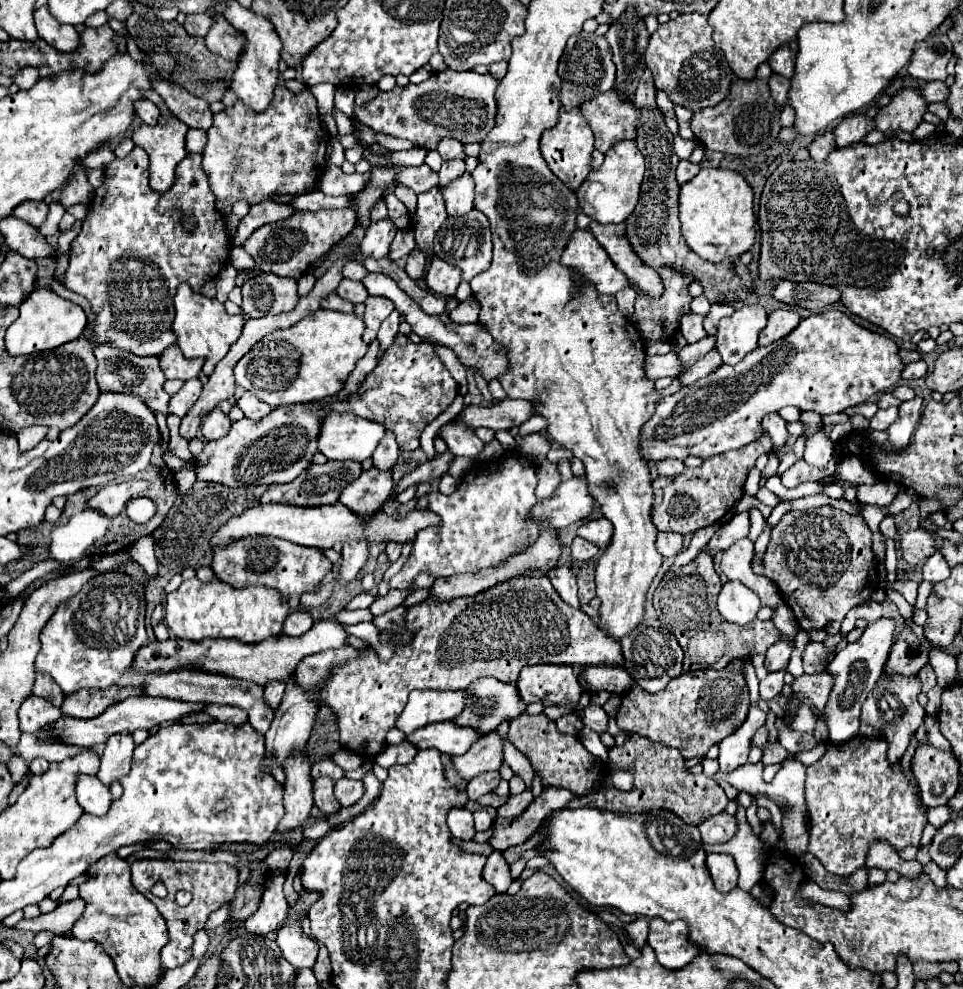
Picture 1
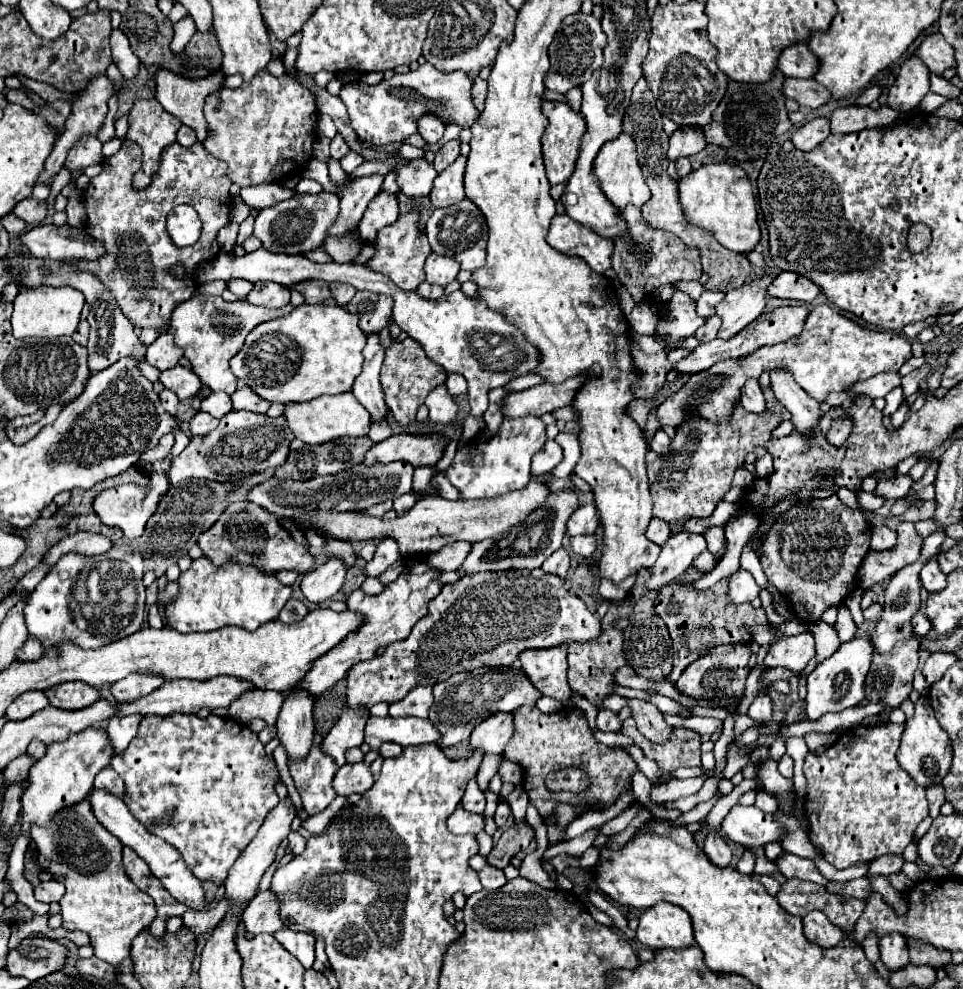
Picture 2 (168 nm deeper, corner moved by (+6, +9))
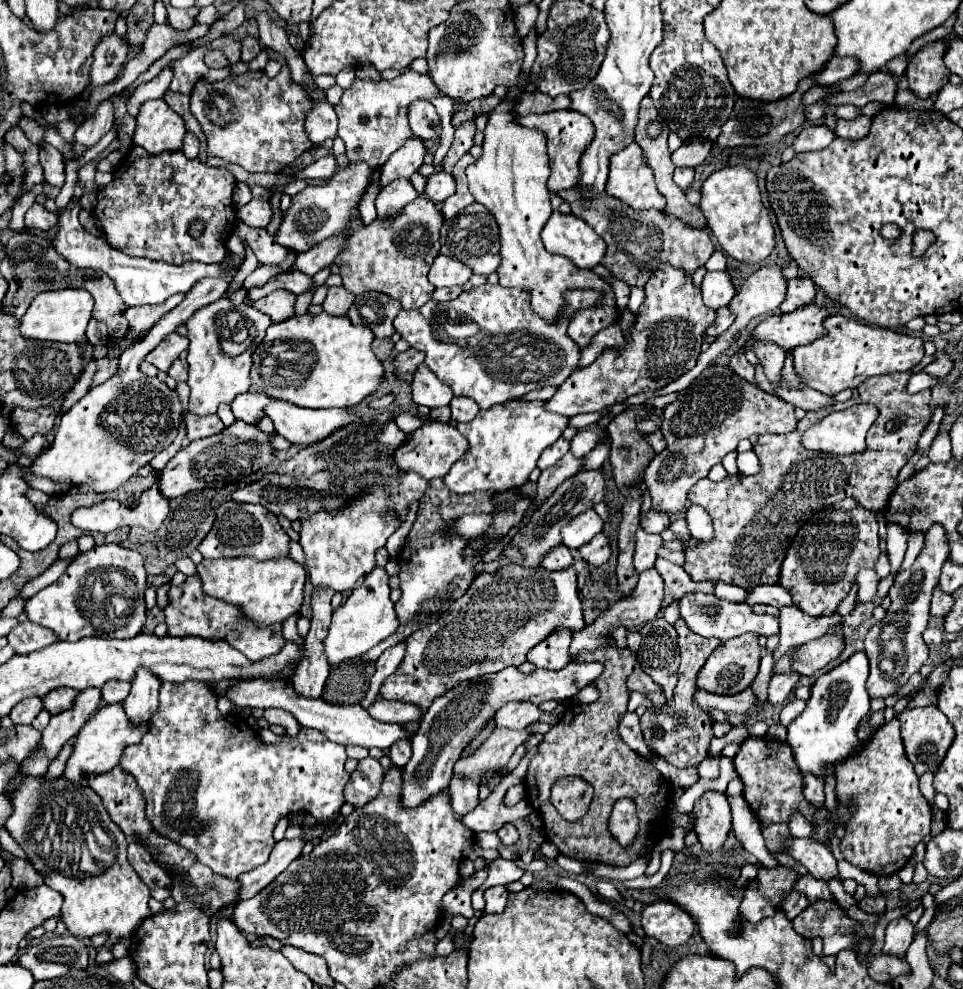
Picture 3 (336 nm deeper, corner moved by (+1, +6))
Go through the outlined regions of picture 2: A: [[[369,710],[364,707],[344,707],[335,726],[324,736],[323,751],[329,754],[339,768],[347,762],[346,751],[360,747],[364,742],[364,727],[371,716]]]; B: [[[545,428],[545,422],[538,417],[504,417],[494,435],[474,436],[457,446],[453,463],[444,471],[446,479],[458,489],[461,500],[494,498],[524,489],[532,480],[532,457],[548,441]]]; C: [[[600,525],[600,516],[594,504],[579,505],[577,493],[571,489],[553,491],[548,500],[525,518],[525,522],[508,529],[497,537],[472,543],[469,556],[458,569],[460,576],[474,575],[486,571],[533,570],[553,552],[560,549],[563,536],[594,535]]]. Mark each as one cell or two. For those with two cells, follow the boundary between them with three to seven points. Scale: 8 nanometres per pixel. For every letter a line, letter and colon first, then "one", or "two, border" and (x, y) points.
A: one
B: one
C: two, border (579, 505), (565, 523), (566, 532)

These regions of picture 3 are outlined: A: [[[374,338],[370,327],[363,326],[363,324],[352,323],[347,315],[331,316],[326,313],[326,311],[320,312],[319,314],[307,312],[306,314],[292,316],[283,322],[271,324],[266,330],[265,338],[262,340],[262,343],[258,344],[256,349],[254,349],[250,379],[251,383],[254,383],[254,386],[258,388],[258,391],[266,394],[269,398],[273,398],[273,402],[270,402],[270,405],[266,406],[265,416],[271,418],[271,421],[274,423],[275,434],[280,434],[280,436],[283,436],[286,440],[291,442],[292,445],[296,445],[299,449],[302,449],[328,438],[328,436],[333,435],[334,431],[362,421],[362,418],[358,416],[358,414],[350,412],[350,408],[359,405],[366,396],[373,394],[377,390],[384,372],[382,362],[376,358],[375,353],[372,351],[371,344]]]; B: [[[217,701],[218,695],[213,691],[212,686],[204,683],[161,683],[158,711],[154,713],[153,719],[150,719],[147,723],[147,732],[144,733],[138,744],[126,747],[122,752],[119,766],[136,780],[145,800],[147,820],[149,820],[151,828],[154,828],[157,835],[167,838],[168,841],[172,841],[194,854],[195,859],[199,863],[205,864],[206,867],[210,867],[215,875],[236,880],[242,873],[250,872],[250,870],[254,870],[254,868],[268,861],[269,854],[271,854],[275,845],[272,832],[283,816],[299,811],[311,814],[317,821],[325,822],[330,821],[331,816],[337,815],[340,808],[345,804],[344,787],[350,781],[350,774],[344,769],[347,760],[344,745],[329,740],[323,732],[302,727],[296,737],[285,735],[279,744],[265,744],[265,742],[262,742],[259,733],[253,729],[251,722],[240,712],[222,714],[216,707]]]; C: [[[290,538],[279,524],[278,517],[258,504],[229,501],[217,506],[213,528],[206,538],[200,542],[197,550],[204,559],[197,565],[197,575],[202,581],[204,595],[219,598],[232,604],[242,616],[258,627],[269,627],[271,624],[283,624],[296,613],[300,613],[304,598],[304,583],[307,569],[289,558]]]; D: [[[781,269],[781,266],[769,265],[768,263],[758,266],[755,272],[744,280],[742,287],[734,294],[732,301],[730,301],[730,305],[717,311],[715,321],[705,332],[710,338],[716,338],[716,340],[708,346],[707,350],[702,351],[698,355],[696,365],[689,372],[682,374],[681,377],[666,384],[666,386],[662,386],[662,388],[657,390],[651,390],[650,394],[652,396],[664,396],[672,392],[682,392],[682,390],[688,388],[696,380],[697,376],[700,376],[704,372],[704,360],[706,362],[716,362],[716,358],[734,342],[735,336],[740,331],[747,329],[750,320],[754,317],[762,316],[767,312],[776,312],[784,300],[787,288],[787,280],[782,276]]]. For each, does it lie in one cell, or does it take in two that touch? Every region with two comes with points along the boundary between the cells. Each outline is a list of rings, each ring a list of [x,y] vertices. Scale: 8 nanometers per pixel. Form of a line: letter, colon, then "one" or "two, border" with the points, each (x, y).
A: two, border (273, 400), (288, 401), (294, 405), (311, 408), (347, 407), (349, 409)
B: one
C: two, border (287, 557), (262, 560), (250, 556), (204, 559)
D: two, border (728, 307), (734, 316), (733, 322), (716, 338)

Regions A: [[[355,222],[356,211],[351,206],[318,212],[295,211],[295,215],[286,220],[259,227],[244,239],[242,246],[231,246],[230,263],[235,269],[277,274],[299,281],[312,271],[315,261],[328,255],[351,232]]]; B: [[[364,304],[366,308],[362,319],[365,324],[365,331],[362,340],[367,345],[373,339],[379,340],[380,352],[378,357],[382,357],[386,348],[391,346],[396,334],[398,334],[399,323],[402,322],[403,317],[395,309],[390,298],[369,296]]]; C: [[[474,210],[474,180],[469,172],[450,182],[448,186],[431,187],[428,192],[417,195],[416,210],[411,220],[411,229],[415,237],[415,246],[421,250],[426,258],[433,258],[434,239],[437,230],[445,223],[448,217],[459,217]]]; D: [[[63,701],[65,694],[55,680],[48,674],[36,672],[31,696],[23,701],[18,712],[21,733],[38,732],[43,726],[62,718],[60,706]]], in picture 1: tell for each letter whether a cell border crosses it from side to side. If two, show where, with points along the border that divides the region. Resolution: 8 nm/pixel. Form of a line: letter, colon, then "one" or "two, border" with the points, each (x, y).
A: two, border (241, 247), (254, 261), (254, 270)
B: two, border (394, 308), (378, 327), (375, 334), (376, 338)
C: two, border (441, 187), (440, 192), (448, 216)
D: two, border (31, 693), (44, 697), (59, 708)

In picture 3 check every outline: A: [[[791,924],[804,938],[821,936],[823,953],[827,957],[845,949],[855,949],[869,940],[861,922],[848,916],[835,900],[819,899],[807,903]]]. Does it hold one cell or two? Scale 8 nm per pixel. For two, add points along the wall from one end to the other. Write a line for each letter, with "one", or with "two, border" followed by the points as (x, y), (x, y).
A: one

